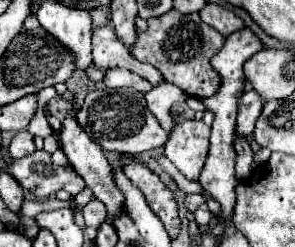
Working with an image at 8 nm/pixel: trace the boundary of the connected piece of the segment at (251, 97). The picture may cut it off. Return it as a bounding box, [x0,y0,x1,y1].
[236,90,262,136]

